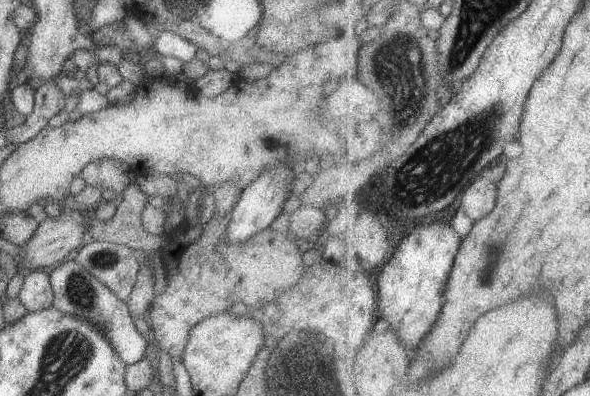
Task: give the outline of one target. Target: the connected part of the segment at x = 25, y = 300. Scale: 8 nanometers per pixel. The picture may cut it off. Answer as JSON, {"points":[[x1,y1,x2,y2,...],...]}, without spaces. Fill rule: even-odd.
{"points":[[28,271,23,279,23,287,18,297,28,312,51,307,54,291,50,282,49,271]]}

